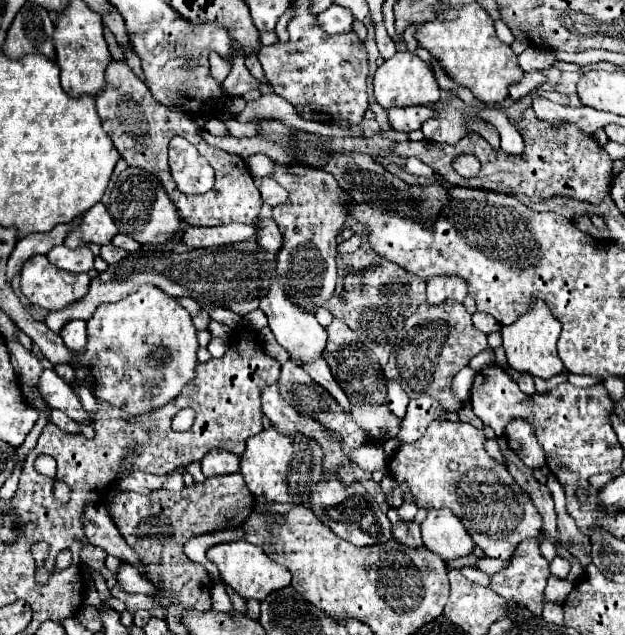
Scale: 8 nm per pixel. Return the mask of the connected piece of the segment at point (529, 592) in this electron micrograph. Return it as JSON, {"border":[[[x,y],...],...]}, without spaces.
{"border":[[[537,537],[535,541],[523,541],[517,547],[517,551],[513,553],[513,557],[511,557],[511,565],[507,569],[491,575],[491,585],[489,585],[501,597],[517,601],[517,603],[523,603],[537,617],[541,617],[543,589],[545,589],[545,583],[547,583],[547,577],[549,577],[549,563],[541,557],[539,543],[541,543],[541,537]]]}

